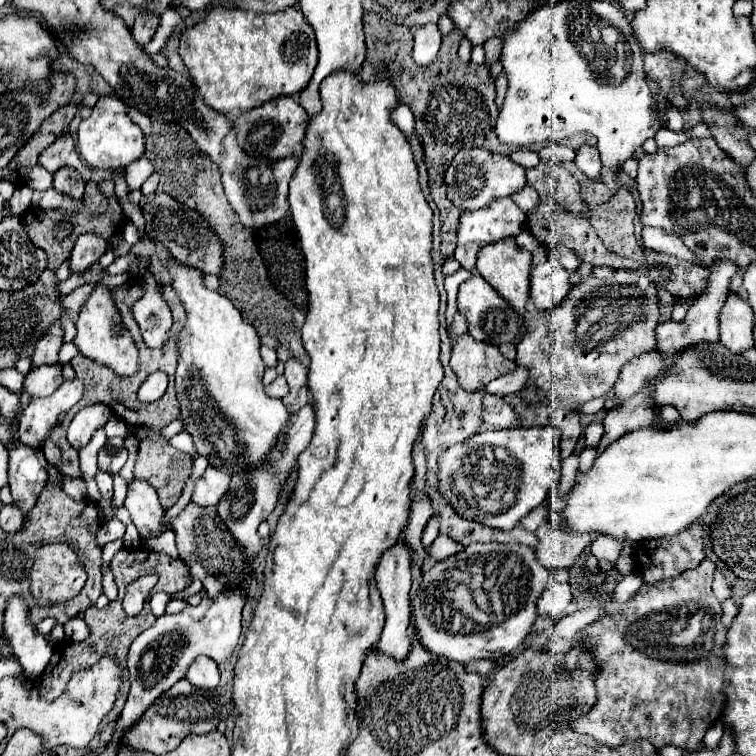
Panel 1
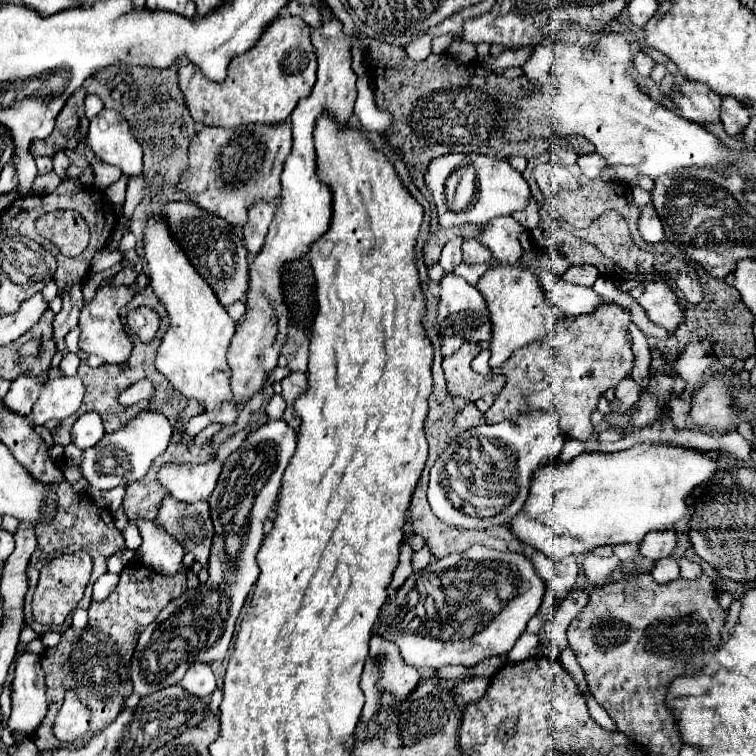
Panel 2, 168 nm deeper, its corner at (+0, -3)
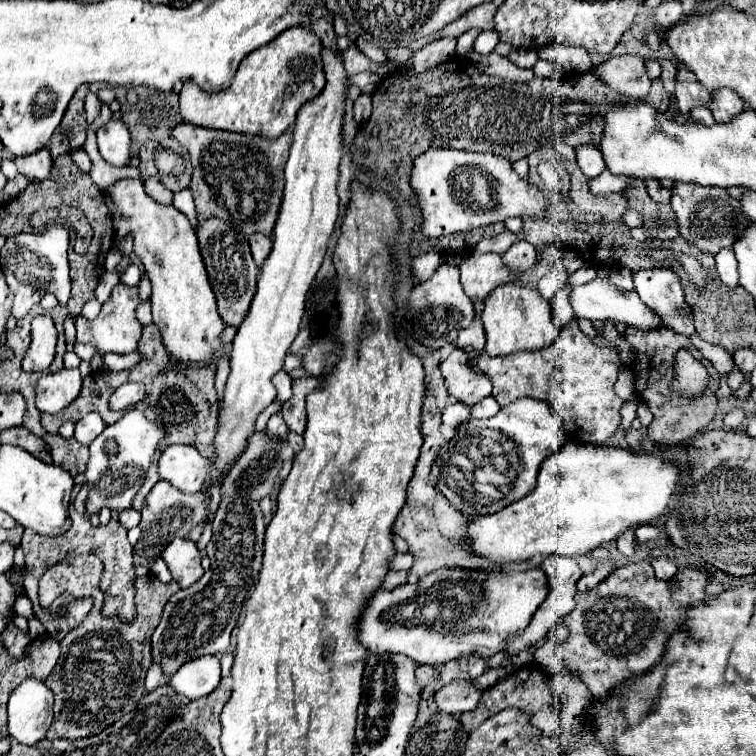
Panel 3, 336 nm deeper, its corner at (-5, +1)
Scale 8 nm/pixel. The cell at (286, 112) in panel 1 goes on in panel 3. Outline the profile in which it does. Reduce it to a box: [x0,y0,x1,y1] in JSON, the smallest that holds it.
[171,123,293,237]

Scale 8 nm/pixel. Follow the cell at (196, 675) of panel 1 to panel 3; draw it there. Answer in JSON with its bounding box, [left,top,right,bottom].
[169,655,221,701]

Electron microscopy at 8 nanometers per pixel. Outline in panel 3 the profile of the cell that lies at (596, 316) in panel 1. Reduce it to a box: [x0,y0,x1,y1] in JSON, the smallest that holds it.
[477,321,623,443]

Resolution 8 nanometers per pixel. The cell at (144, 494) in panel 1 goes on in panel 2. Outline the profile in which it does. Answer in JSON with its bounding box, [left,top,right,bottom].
[134,519,198,587]

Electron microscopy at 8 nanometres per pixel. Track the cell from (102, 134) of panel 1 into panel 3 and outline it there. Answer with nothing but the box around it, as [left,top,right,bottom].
[97,119,131,167]

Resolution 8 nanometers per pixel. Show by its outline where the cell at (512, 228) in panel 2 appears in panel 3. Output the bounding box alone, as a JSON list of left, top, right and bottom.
[503,241,537,273]

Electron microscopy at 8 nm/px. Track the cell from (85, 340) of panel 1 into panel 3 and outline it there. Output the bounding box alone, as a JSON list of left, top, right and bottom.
[75,283,143,355]

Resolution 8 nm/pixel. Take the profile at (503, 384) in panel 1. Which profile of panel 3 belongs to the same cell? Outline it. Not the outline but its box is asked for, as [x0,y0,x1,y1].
[471,397,501,419]

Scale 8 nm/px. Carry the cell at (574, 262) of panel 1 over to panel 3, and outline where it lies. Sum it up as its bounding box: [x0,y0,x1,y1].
[691,335,733,375]

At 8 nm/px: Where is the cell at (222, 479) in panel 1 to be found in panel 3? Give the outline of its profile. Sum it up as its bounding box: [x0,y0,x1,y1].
[157,445,209,493]

